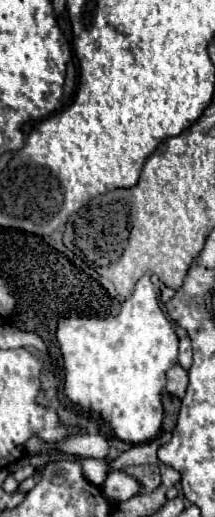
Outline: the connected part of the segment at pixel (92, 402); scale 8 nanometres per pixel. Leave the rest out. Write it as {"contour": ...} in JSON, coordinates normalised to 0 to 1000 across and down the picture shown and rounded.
{"contour":[[[665,534],[637,545],[619,573],[572,584],[563,603],[544,611],[507,611],[507,615],[321,611],[274,623],[265,658],[302,700],[302,762],[340,781],[377,785],[386,793],[470,801],[470,809],[516,820],[535,843],[600,859],[693,855],[749,836],[749,812],[758,812],[749,762],[767,750],[777,716],[823,704],[833,654],[805,638],[795,619],[749,600],[730,565],[712,561],[693,534]]]}

